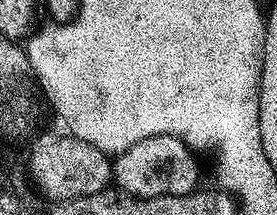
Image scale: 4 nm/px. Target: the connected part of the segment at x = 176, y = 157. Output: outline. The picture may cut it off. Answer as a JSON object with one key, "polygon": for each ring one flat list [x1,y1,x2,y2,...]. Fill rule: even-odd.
{"polygon":[[154,135,145,141,137,141,129,149,116,154,113,159,113,183,120,191,129,195,137,195,140,199,157,197,158,195,187,195,196,190,199,183,199,167,195,164,196,156,190,147,172,135]]}

